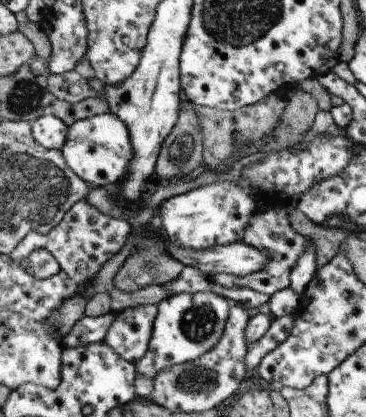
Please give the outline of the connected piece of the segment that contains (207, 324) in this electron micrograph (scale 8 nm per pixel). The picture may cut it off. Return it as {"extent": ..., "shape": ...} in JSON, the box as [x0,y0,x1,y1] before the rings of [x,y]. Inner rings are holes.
{"extent":[134,290,230,379],"shape":[[[211,290],[190,294],[172,294],[158,303],[158,315],[153,324],[148,351],[140,361],[134,363],[135,375],[154,379],[158,373],[188,361],[196,361],[214,349],[224,333],[230,313],[228,299]]]}

